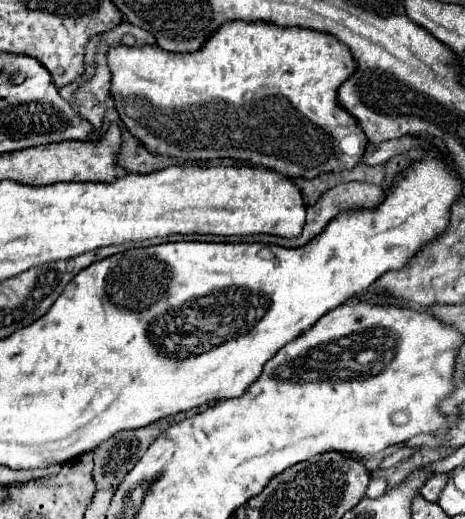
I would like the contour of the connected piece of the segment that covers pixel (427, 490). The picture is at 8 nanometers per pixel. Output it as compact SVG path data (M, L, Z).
M433 475L433 477L429 477L429 481L425 481L425 484L420 491L420 495L425 501L435 503L445 483L447 483L447 475Z

